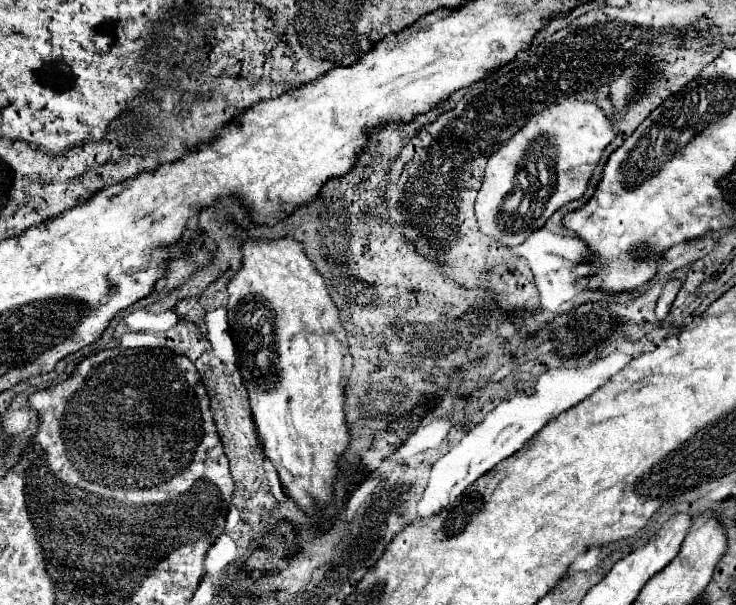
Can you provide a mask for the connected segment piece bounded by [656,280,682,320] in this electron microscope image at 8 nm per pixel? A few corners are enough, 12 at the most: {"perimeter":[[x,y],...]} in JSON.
{"perimeter":[[668,280],[656,304],[656,318],[666,318],[680,286]]}

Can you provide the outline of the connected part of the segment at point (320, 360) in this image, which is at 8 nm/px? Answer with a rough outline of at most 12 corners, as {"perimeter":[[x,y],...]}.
{"perimeter":[[292,238],[244,242],[230,336],[306,514],[332,502],[352,372]]}

